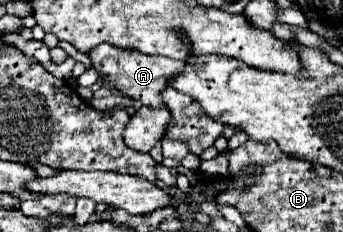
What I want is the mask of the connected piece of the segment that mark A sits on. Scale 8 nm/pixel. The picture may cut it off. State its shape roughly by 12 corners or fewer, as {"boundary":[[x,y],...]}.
{"boundary":[[121,50],[89,52],[105,86],[165,108],[163,90],[185,62]]}

